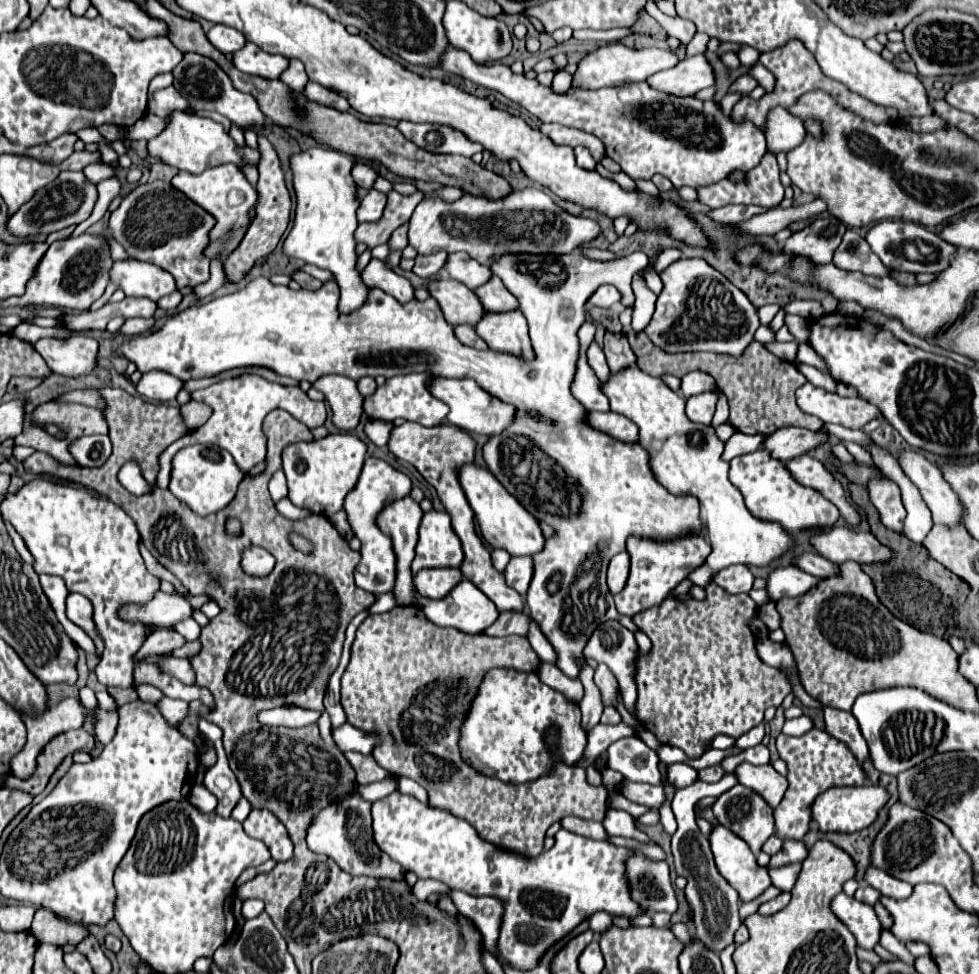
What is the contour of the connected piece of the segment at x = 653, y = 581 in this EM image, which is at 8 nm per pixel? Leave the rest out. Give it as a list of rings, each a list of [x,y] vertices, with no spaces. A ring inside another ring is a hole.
[[[702,534],[696,538],[690,536],[690,538],[680,538],[674,542],[654,542],[654,540],[630,536],[626,542],[626,550],[632,560],[630,578],[628,578],[630,590],[622,590],[620,594],[616,594],[614,602],[616,602],[616,608],[620,614],[634,616],[642,610],[648,610],[648,608],[660,604],[664,598],[668,598],[668,594],[674,586],[678,586],[694,568],[704,564],[704,560],[712,548]]]

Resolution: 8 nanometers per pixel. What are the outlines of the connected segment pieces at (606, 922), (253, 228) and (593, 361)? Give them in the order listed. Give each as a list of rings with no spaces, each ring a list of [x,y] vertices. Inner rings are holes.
[[[596,912],[596,916],[590,916],[584,924],[580,924],[580,928],[572,930],[572,934],[578,936],[578,934],[582,934],[584,930],[592,930],[594,934],[600,936],[600,934],[604,934],[610,926],[612,926],[612,916],[608,916],[606,912]]]
[[[260,136],[258,138],[258,148],[260,148],[260,164],[258,164],[258,192],[260,192],[260,204],[258,204],[258,216],[254,218],[254,222],[250,224],[248,232],[244,234],[242,242],[238,244],[236,250],[232,250],[228,254],[228,258],[224,260],[224,278],[228,284],[238,284],[254,266],[254,262],[266,254],[270,254],[276,246],[276,242],[280,242],[288,220],[290,220],[290,194],[284,186],[284,174],[280,170],[280,162],[278,156],[272,148],[272,144]]]
[[[592,342],[590,348],[588,348],[588,364],[592,366],[592,370],[596,372],[596,376],[602,382],[610,380],[610,370],[608,370],[608,364],[606,364],[606,356],[604,356],[604,352],[600,350],[600,346],[596,342]]]

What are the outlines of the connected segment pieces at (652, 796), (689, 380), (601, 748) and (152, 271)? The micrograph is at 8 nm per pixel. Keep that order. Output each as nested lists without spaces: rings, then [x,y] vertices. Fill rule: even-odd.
[[[628,780],[620,786],[620,794],[636,804],[644,804],[644,806],[654,808],[654,810],[660,810],[664,806],[664,800],[666,800],[666,792],[662,786],[636,784],[636,782],[628,782]]]
[[[705,372],[687,374],[681,379],[680,392],[684,398],[714,390],[716,384],[715,380]]]
[[[624,722],[610,726],[610,724],[596,724],[590,732],[588,732],[588,748],[584,750],[584,760],[580,760],[580,766],[590,766],[592,760],[596,756],[600,756],[600,752],[606,752],[608,746],[624,736],[632,736],[634,730],[630,726],[626,726]]]
[[[134,258],[114,260],[110,268],[110,282],[124,290],[126,296],[146,296],[154,302],[176,290],[172,274],[156,264]]]

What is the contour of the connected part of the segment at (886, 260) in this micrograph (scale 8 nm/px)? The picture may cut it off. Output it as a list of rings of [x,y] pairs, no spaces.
[[[882,220],[876,222],[870,232],[866,234],[866,242],[870,244],[872,252],[882,260],[884,266],[904,272],[930,272],[938,274],[948,268],[952,254],[956,254],[956,246],[944,242],[940,236],[930,232],[928,228],[912,222],[898,222],[898,220]]]

